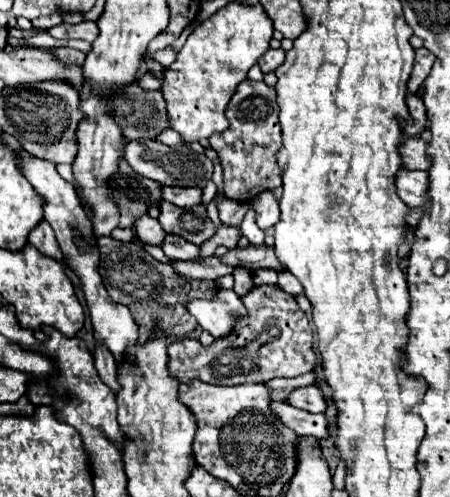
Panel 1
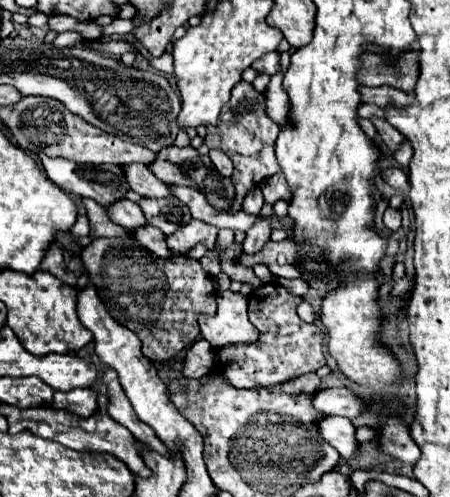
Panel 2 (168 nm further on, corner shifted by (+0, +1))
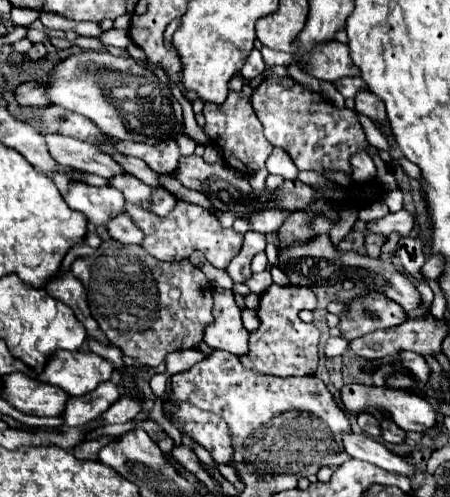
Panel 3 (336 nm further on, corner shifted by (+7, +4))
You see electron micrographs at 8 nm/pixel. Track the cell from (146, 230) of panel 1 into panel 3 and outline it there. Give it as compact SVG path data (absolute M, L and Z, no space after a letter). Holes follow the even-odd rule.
M69 182L69 190L63 200L77 212L83 212L89 222L105 226L113 216L123 212L125 198L119 190L105 186L87 186L83 182Z

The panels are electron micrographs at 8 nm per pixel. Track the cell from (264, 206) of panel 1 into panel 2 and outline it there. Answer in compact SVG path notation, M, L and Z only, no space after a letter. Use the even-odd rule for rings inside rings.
M264 204L260 211L260 221L256 221L256 225L252 225L252 229L248 229L246 233L246 239L242 243L244 253L258 253L264 247L264 243L270 239L272 227L268 225L268 217L272 217L272 213L274 213L273 206Z

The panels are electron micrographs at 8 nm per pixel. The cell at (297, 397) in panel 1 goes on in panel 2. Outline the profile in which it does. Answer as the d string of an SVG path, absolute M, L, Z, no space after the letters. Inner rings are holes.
M348 387L336 389L320 389L312 399L312 405L324 415L342 415L342 417L356 417L362 409L362 401L358 395Z

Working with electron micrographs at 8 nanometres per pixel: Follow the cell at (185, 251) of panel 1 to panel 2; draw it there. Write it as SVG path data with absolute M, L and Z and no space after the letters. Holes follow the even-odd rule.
M146 225L146 227L142 227L142 229L136 229L136 231L134 231L134 237L136 237L136 241L138 241L142 247L146 247L150 253L154 253L154 255L158 255L158 257L170 257L168 245L166 245L166 235L160 233L160 229Z

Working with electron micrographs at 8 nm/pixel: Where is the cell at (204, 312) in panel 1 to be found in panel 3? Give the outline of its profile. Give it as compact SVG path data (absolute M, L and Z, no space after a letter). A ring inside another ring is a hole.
M217 286L213 292L213 298L215 298L215 306L213 306L215 322L207 326L203 342L211 350L225 350L235 356L247 354L249 332L241 322L241 310L235 304L233 292Z

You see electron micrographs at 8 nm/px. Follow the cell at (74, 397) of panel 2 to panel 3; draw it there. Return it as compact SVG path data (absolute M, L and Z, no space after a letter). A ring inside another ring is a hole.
M105 382L97 386L91 394L81 397L70 397L61 417L68 426L79 426L101 416L117 398L121 396L119 386Z

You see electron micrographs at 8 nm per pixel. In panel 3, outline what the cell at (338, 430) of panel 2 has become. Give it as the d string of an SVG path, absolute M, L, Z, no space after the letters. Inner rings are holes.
M343 434L343 444L345 452L357 460L365 460L369 464L379 466L381 470L401 474L407 478L415 476L415 470L411 464L401 460L397 454L389 452L381 442L373 440L371 436L365 434Z

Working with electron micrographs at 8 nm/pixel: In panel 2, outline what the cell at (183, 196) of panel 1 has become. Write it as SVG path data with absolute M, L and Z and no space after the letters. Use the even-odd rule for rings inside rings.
M142 163L124 165L124 173L130 189L142 197L172 197L172 189L166 183L158 181Z

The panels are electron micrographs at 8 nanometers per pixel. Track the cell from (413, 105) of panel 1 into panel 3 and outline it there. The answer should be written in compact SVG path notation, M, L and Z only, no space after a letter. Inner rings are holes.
M359 76L355 78L339 78L337 82L333 82L335 88L345 96L345 98L355 98L355 92L361 90L363 86L363 80Z

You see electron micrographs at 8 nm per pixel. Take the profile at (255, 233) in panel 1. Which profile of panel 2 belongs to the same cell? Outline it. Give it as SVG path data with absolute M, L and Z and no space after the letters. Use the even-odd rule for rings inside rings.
M254 187L254 189L250 189L250 191L248 191L248 195L244 197L244 205L242 205L242 209L244 209L246 213L258 215L258 213L260 213L260 209L262 209L262 205L264 205L262 193L260 193L260 189L258 189L258 187Z

